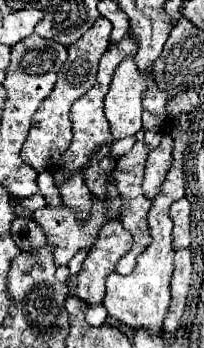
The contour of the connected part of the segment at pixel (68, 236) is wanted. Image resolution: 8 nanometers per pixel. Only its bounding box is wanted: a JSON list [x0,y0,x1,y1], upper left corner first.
[32,180,122,266]

